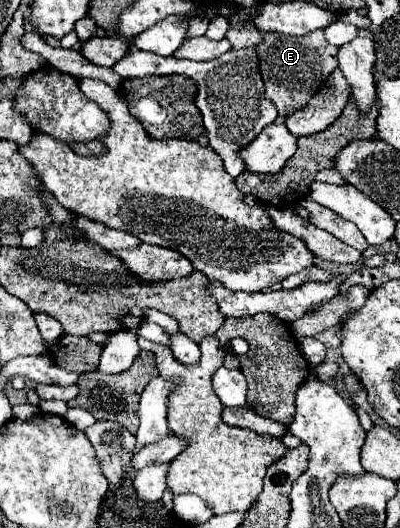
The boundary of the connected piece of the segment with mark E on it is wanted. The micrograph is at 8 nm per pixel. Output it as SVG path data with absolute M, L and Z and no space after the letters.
M248 20L244 22L242 28L230 26L224 38L230 40L234 50L242 50L242 48L256 50L258 62L260 62L260 74L266 88L266 98L276 106L278 114L284 118L300 110L300 106L306 106L310 98L316 94L316 90L338 68L338 60L336 60L338 46L328 44L322 30L316 30L308 36L284 36L276 32L258 30Z

